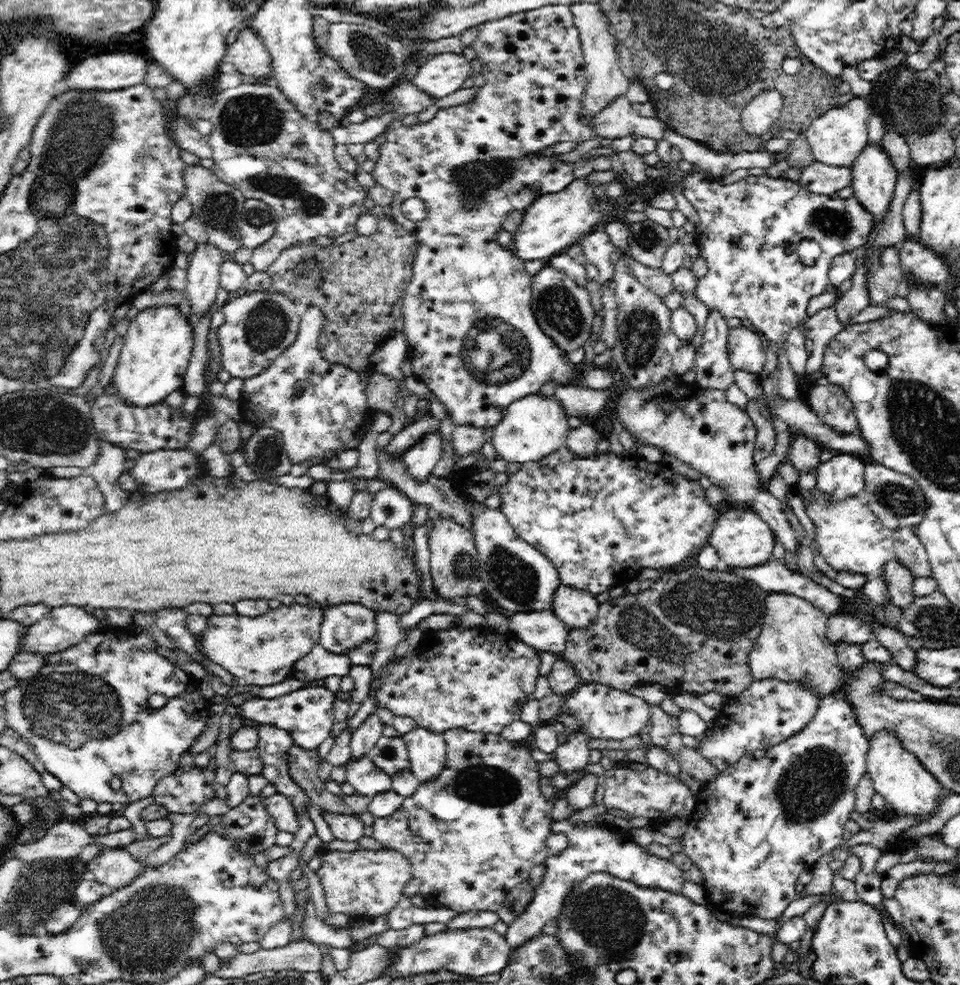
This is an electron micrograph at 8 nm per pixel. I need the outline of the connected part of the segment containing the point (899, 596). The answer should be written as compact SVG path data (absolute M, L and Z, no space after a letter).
M890 560L884 566L885 581L890 602L905 608L917 597L914 594L913 584L915 577L907 566L902 565L898 560Z

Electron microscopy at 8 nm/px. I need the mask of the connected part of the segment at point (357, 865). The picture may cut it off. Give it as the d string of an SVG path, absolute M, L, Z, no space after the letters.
M360 849L347 852L319 852L322 866L316 871L323 890L326 890L327 908L332 916L346 914L353 920L371 920L390 914L403 897L412 869L408 859L394 849Z

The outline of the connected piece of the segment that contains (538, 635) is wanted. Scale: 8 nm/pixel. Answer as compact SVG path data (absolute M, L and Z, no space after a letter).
M550 610L516 612L510 616L511 634L528 646L546 653L562 654L570 631Z

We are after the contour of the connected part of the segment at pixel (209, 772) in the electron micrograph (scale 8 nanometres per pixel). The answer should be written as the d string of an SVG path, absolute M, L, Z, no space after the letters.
M195 766L188 771L180 767L170 777L159 782L152 797L169 813L193 814L201 804L216 796L215 771L209 767L200 769Z

